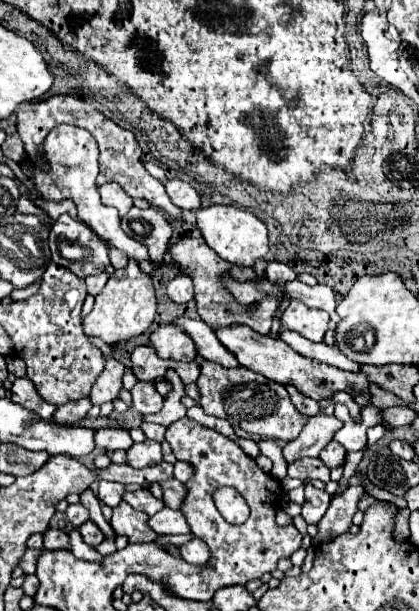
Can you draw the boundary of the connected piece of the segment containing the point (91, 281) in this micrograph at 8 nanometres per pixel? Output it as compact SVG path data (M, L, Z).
M106 271L100 273L100 275L92 275L92 277L88 277L88 279L86 279L88 293L90 293L90 295L98 295L98 293L102 291L102 287L106 285L106 281L108 281L108 273L106 273Z

